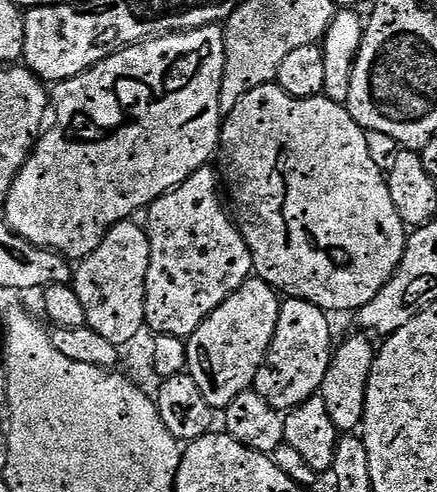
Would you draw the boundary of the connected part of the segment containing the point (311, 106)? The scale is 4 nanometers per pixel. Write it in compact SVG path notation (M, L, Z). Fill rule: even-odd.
M275 82L249 90L249 94L245 94L241 102L237 102L237 106L233 106L233 110L226 113L221 124L219 133L221 156L223 152L221 172L225 177L226 187L227 184L231 187L231 200L235 203L233 219L239 225L239 232L249 246L254 275L271 285L284 297L308 300L310 304L316 304L328 314L334 314L334 312L355 314L360 308L373 302L373 298L377 298L379 291L387 285L389 278L397 270L407 245L408 229L403 219L397 214L397 206L393 206L393 198L389 198L387 177L381 164L379 168L378 162L375 161L375 156L371 153L371 144L367 139L369 139L368 133L351 117L344 105L333 102L324 95L298 100L282 92L278 83Z

